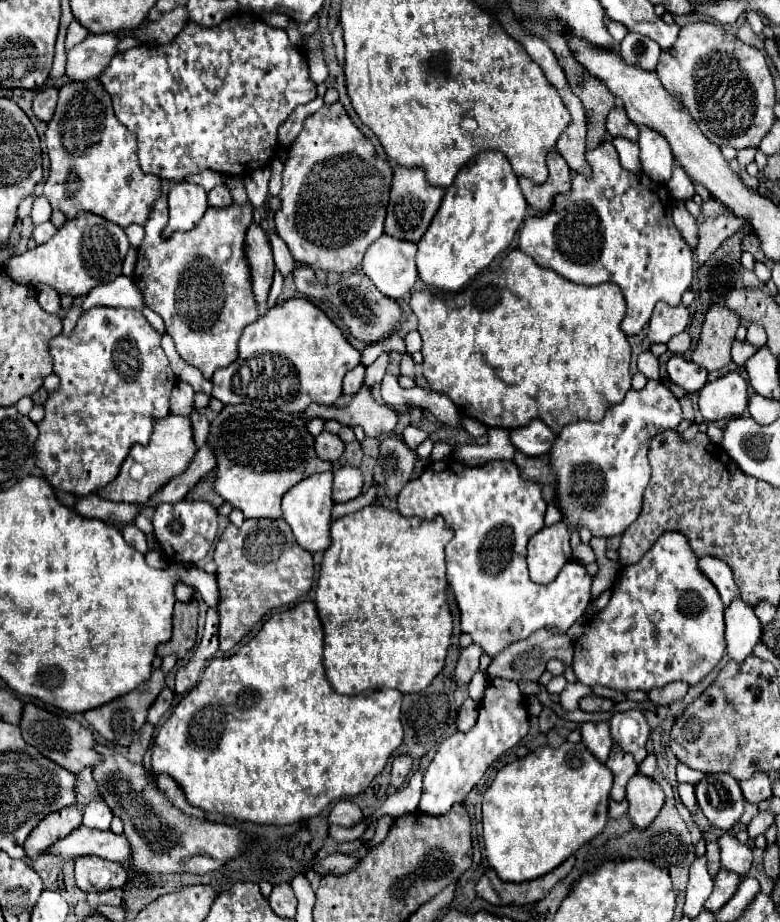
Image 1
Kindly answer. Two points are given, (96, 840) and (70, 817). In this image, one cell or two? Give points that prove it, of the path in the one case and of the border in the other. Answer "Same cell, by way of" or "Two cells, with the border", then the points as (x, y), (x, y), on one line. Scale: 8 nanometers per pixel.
Two cells, with the border (45, 854), (47, 848), (50, 848), (61, 838), (69, 836), (73, 830), (82, 825)

